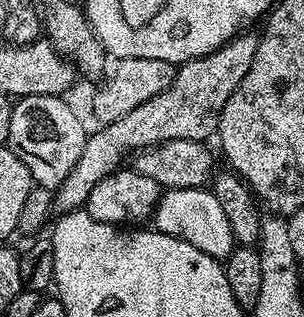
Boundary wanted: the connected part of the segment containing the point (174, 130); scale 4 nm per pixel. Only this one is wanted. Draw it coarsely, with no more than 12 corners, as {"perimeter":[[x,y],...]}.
{"perimeter":[[256,33],[180,63],[172,84],[86,137],[54,211],[82,209],[129,150],[217,133]]}

